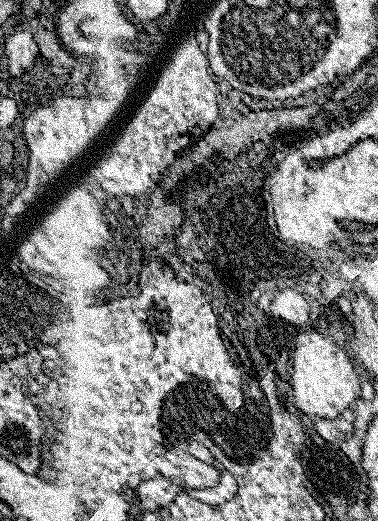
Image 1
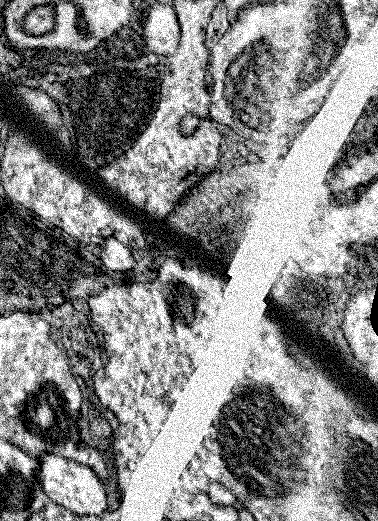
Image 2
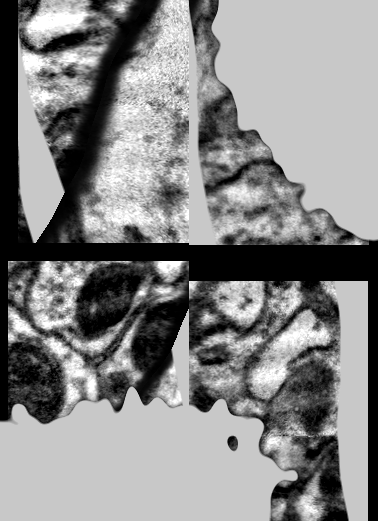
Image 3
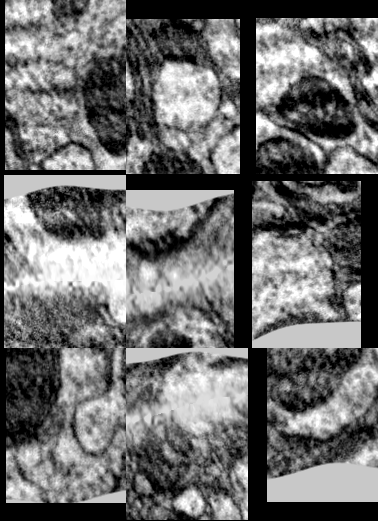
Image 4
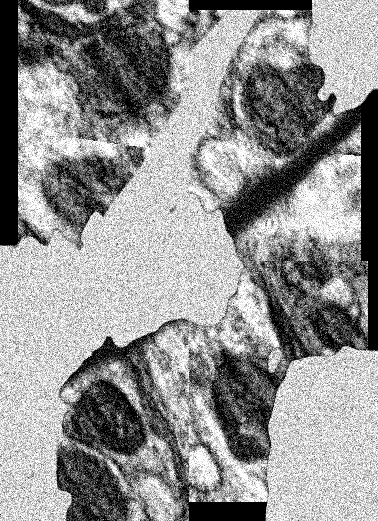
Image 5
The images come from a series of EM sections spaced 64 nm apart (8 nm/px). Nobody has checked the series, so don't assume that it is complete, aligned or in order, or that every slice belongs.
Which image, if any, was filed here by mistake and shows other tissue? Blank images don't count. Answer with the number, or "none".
3

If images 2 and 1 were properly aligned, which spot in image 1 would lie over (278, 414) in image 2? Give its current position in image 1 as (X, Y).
(215, 408)

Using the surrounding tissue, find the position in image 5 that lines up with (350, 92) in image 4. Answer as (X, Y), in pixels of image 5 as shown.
(135, 397)

